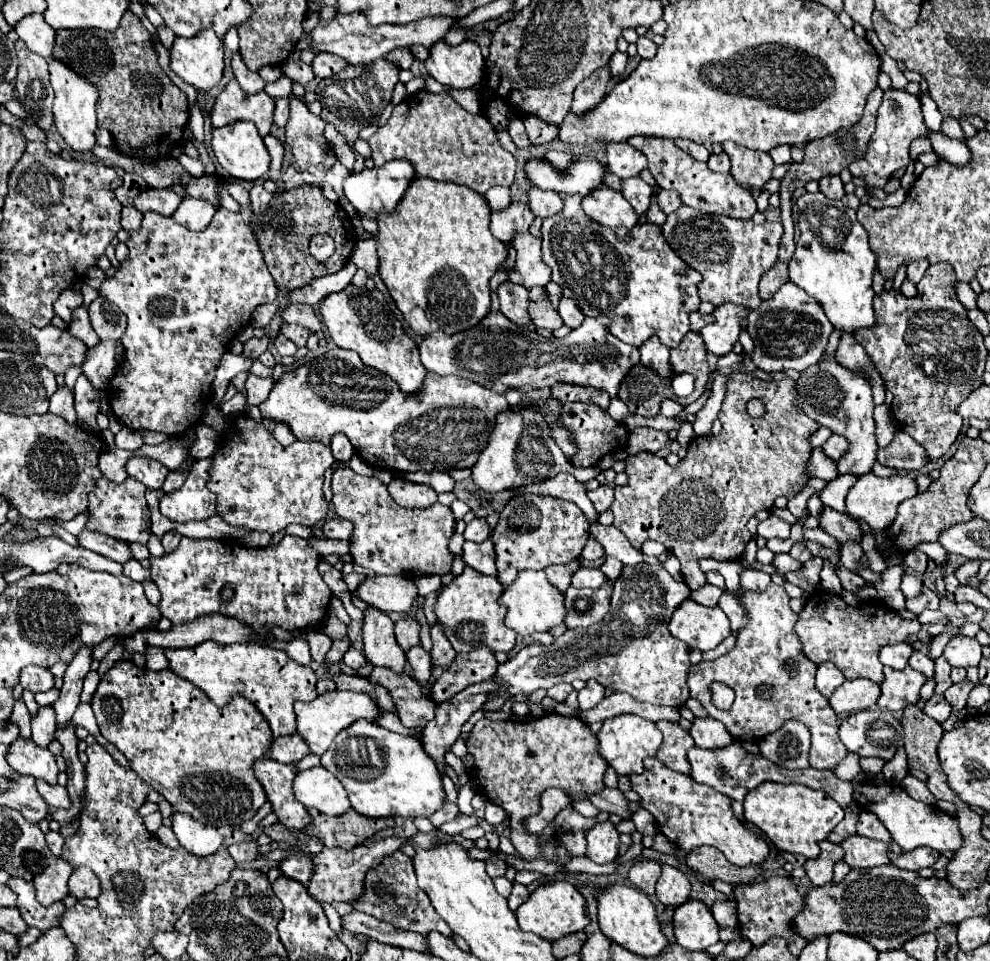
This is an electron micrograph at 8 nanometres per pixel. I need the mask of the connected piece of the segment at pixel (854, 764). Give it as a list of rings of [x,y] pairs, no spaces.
[[[847,753],[847,757],[833,767],[833,773],[843,779],[843,781],[851,781],[853,783],[853,799],[855,803],[859,803],[861,809],[871,811],[883,825],[885,829],[891,833],[893,841],[903,849],[903,851],[913,851],[917,847],[931,847],[939,853],[943,851],[957,851],[961,847],[961,833],[957,827],[957,819],[945,811],[941,811],[935,805],[925,805],[921,801],[915,801],[907,795],[907,791],[901,785],[875,785],[873,779],[857,779],[857,775],[861,773],[861,765],[859,765],[859,755]]]

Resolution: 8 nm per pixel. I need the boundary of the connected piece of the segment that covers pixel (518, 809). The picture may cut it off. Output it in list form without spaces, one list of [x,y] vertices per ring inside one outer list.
[[[555,711],[523,723],[491,719],[481,719],[475,723],[469,739],[465,741],[475,761],[475,767],[469,773],[475,793],[505,809],[511,828],[509,838],[524,860],[544,858],[565,864],[572,859],[556,836],[551,837],[545,847],[537,845],[537,837],[525,833],[521,819],[541,811],[539,799],[549,787],[569,791],[575,801],[587,799],[591,793],[605,789],[603,773],[607,769],[607,761],[597,751],[597,743],[599,741],[589,731],[587,723],[583,723],[579,717],[563,717]]]

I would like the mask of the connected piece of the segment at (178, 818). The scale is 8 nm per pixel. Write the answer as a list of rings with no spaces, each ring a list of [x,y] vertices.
[[[173,813],[171,821],[173,821],[171,829],[179,839],[181,847],[185,847],[193,855],[201,855],[201,857],[213,855],[223,845],[223,837],[211,825],[205,825],[181,813]]]

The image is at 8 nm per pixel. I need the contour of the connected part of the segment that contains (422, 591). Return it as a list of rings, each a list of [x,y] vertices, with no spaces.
[[[425,575],[425,577],[417,577],[415,585],[419,591],[419,597],[425,597],[431,591],[437,591],[443,585],[443,579],[441,579],[441,575]]]

